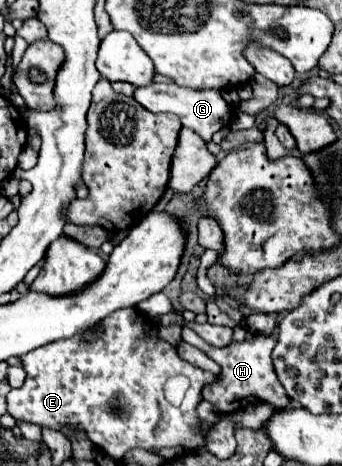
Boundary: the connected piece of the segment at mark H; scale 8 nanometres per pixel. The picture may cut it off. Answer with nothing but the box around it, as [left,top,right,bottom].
[182,329,292,413]

